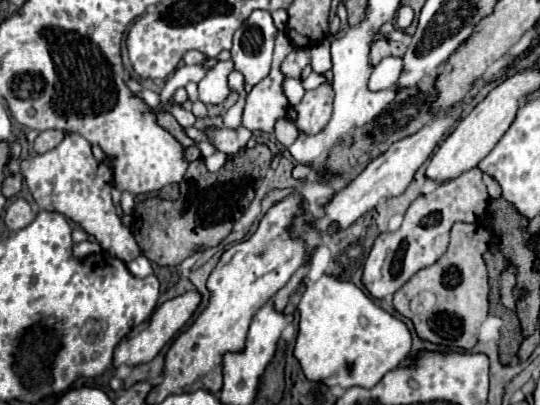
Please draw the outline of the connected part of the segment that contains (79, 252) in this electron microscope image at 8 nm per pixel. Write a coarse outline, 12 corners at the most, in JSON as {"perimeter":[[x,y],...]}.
{"perimeter":[[80,242],[74,246],[74,256],[84,258],[100,252],[98,242]]}

